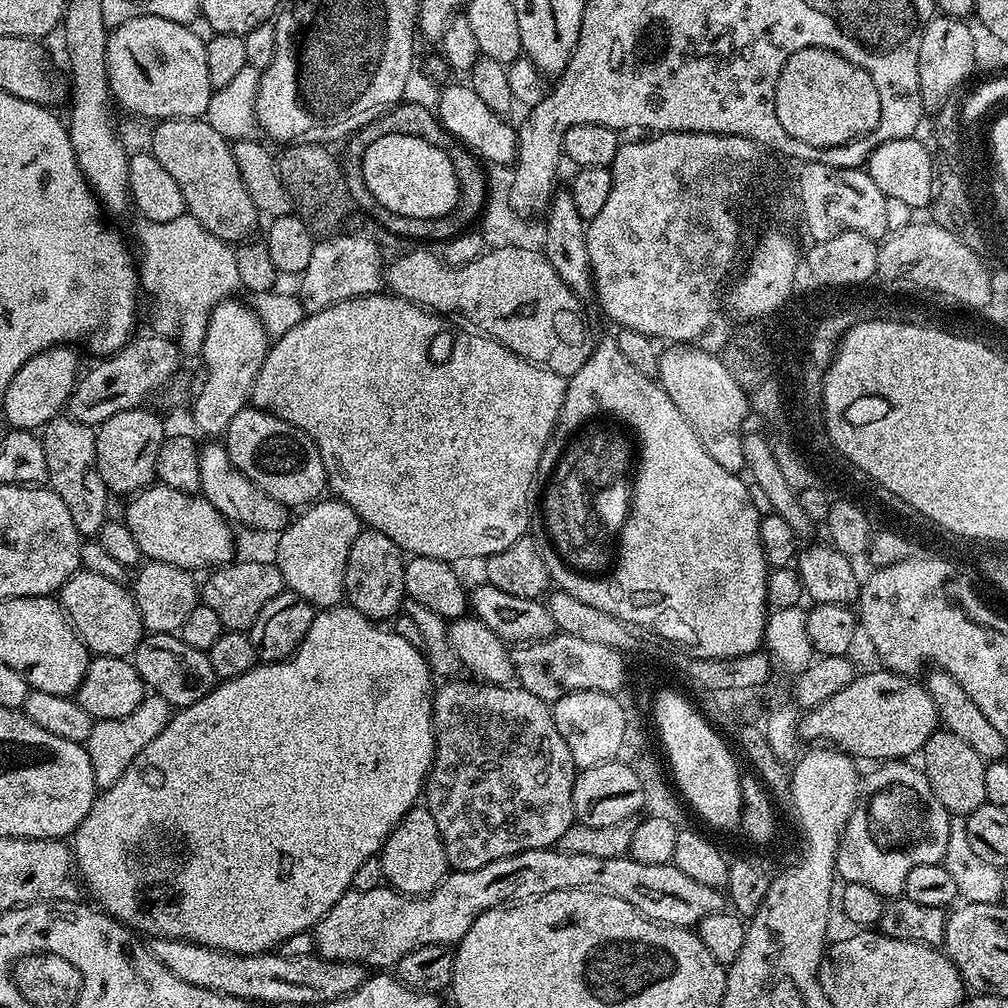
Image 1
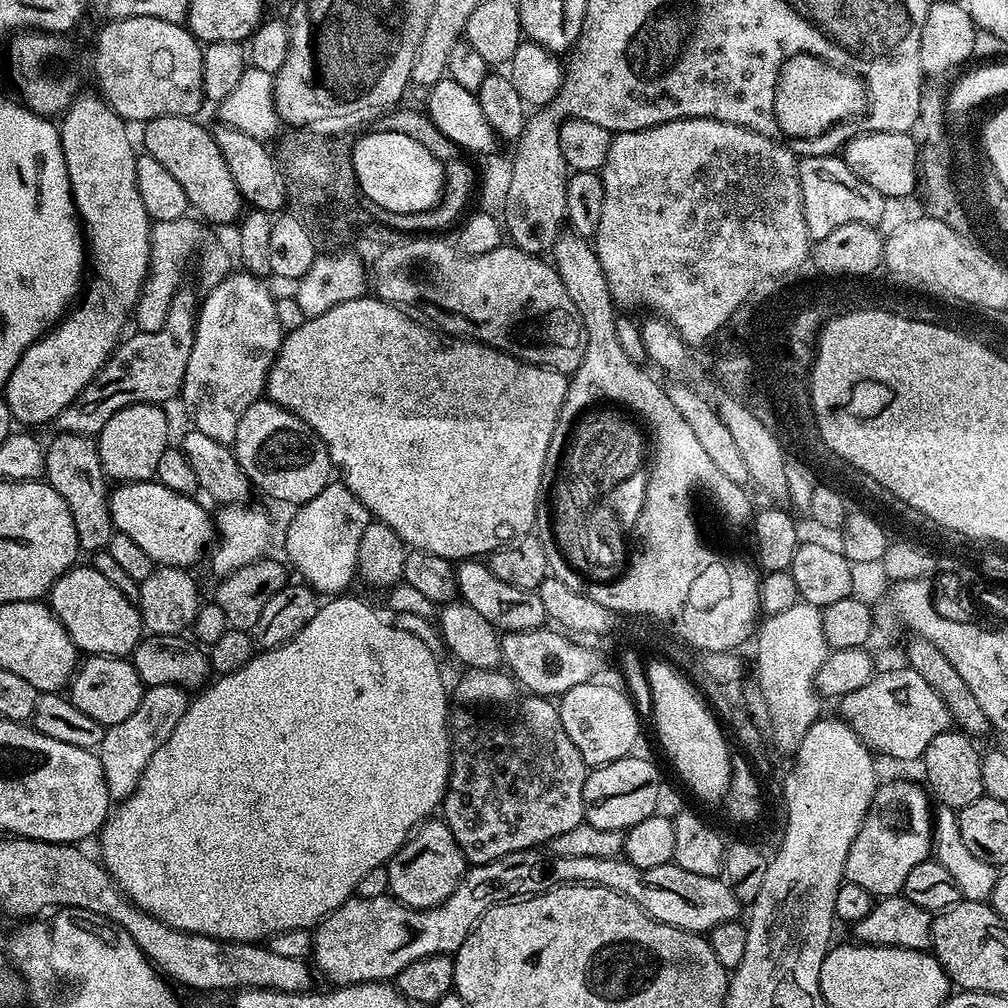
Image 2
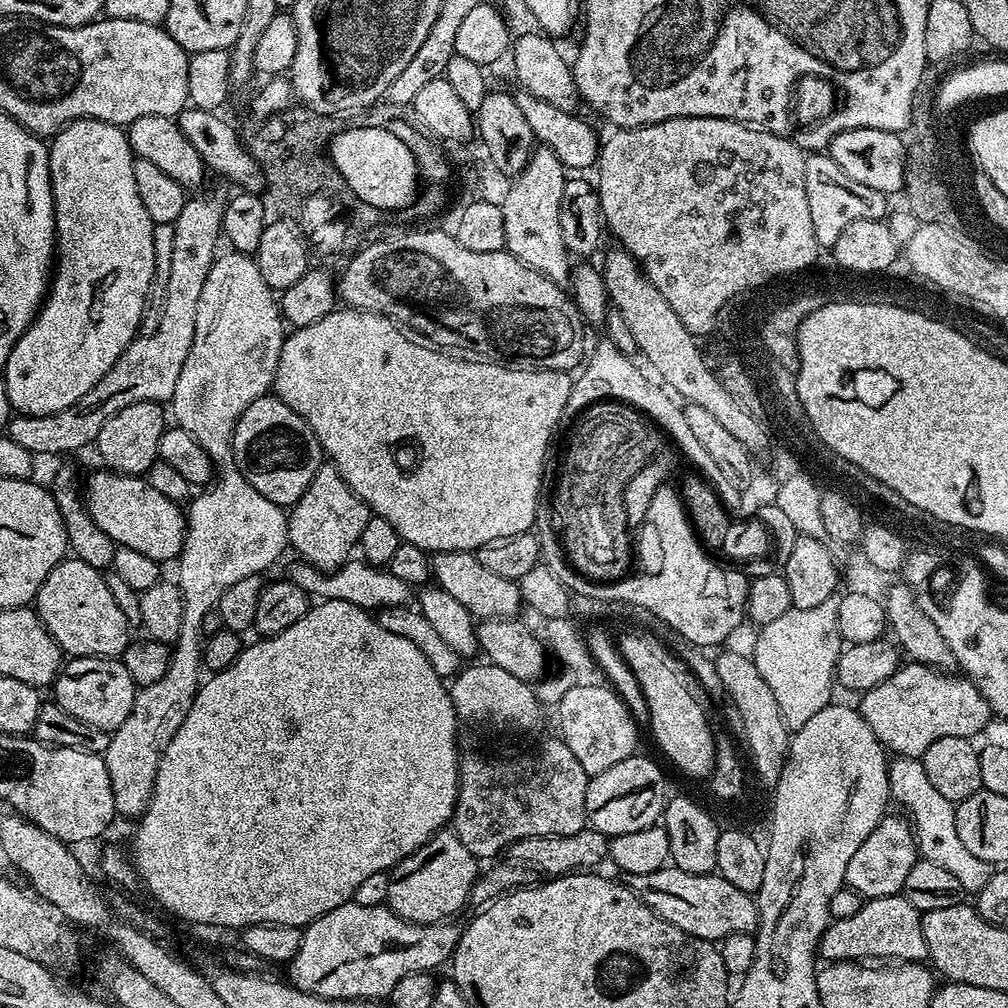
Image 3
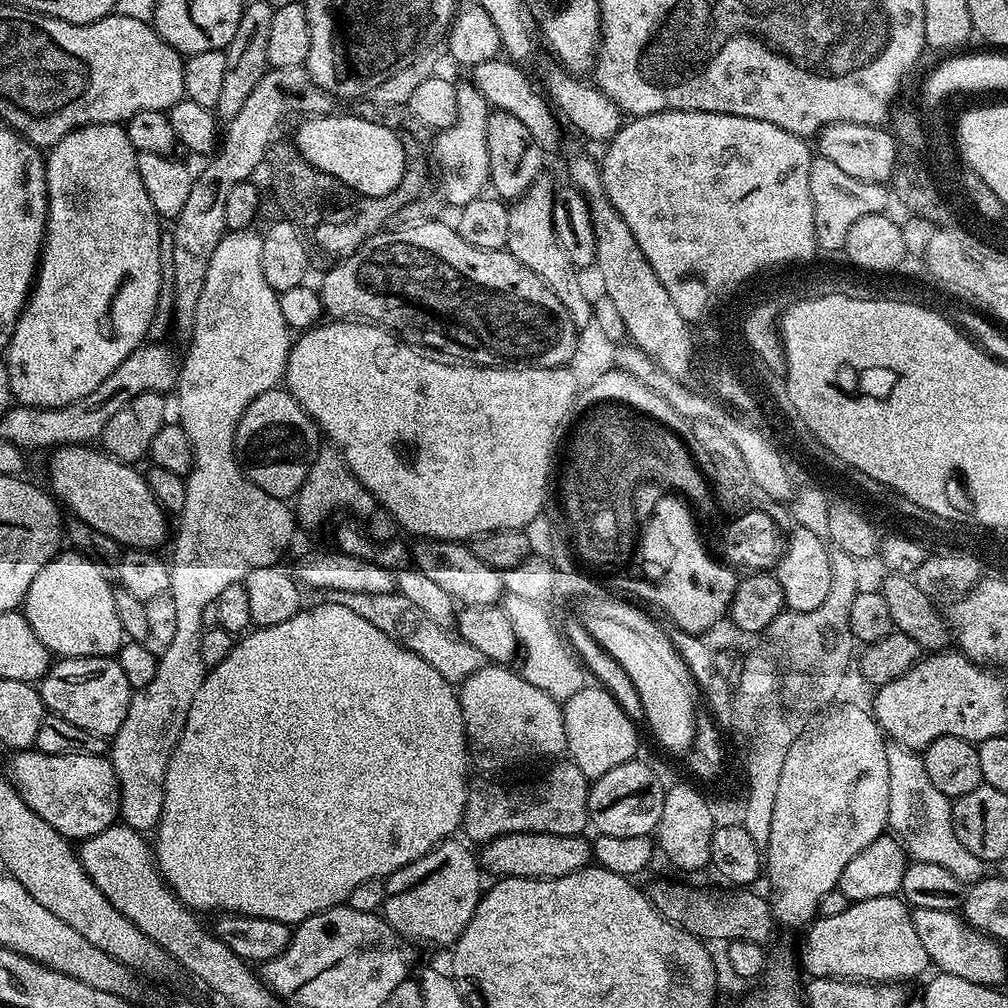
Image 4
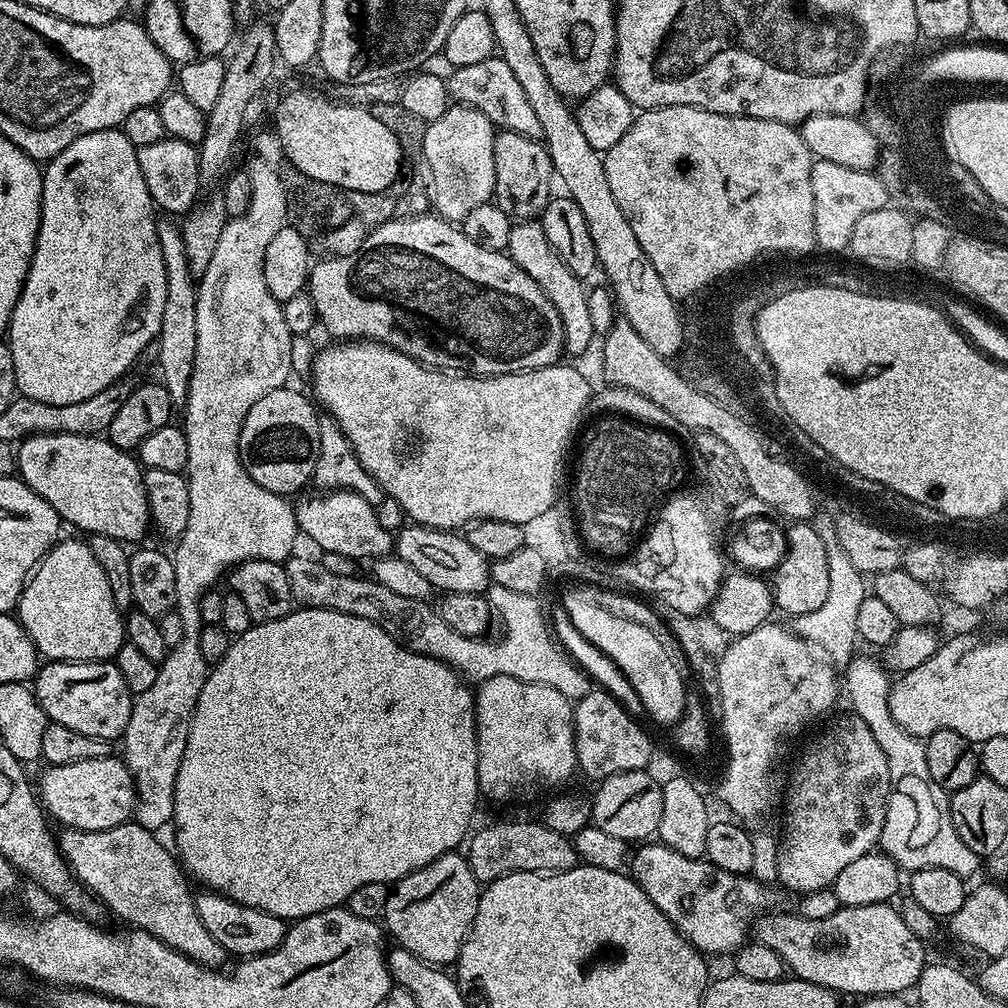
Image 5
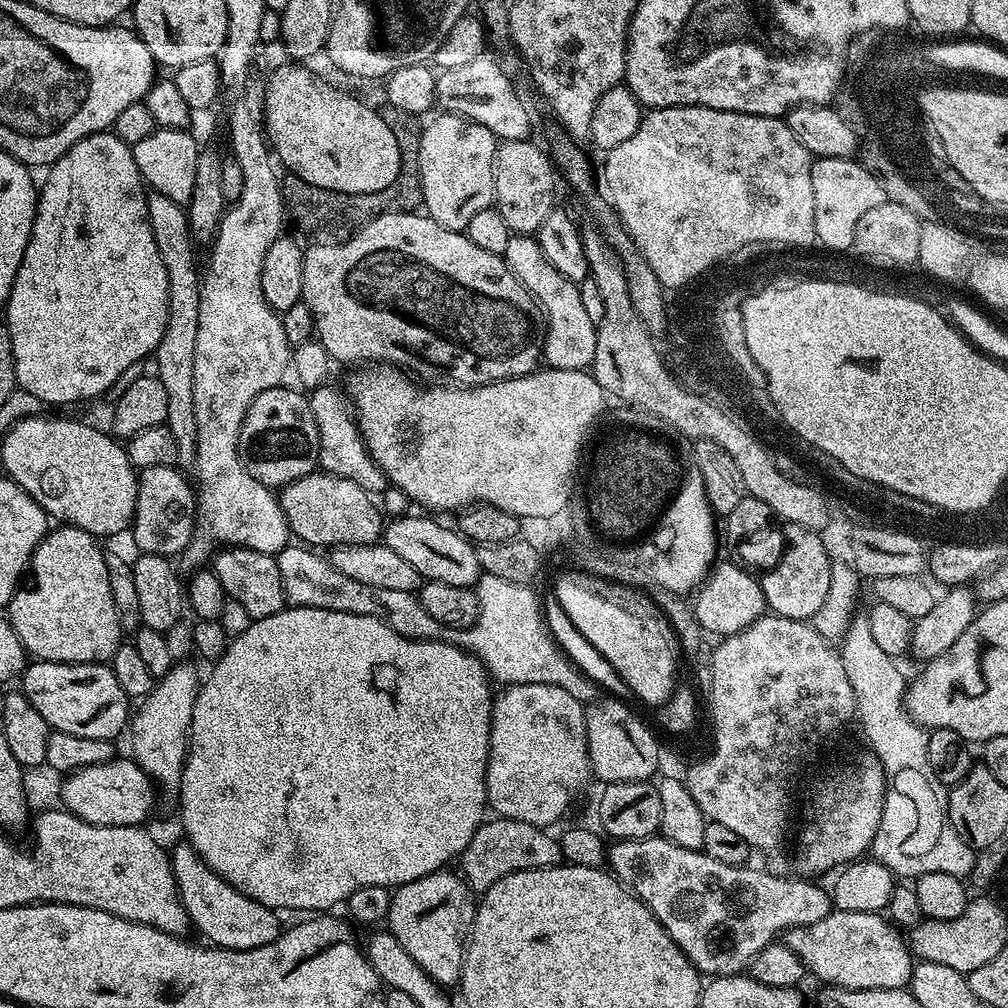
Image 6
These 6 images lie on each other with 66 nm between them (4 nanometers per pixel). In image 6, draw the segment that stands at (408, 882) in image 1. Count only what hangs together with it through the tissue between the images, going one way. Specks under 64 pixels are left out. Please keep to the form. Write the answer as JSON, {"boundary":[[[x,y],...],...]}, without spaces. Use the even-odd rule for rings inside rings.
{"boundary":[[[452,870],[431,872],[392,892],[386,921],[387,931],[402,942],[402,950],[418,962],[437,986],[459,985],[468,934],[476,917],[477,897],[464,877]]]}

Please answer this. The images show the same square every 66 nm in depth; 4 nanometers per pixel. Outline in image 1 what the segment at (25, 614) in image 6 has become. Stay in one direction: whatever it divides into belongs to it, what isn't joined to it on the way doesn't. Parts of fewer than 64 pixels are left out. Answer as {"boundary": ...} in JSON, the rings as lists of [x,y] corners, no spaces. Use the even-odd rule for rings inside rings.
{"boundary":[[[81,570],[71,576],[58,593],[58,603],[80,639],[96,656],[131,657],[146,635],[136,597],[125,585],[97,572]]]}

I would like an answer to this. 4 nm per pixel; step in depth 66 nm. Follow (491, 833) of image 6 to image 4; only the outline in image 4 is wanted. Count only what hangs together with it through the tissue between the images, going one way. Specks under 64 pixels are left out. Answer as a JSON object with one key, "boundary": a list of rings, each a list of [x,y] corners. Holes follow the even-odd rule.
{"boundary":[[[519,832],[502,834],[478,852],[478,863],[492,878],[521,876],[535,880],[553,880],[589,867],[593,863],[592,840],[587,835],[567,836],[545,832]]]}

